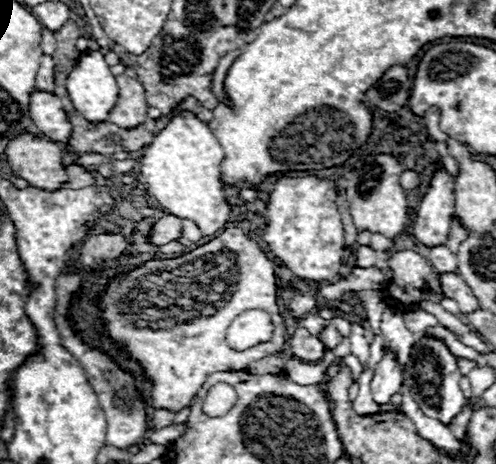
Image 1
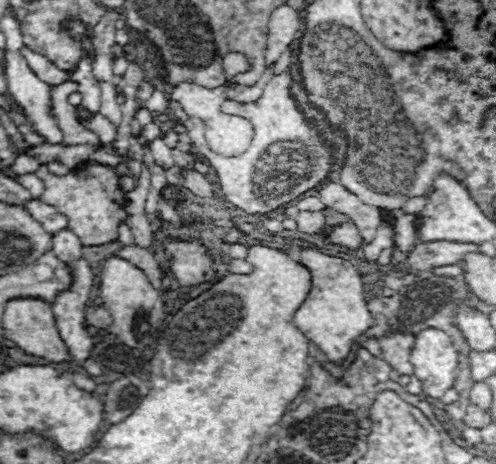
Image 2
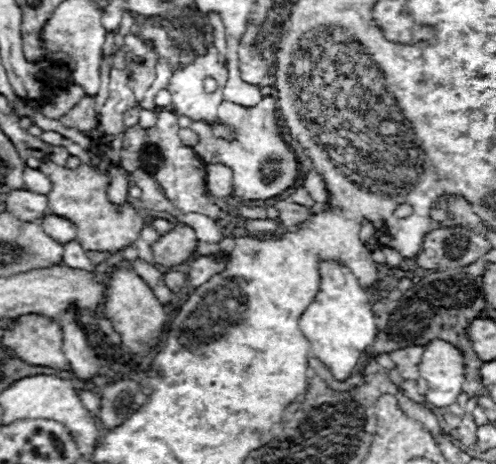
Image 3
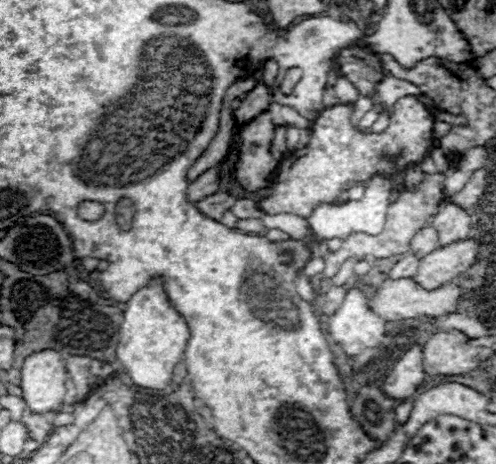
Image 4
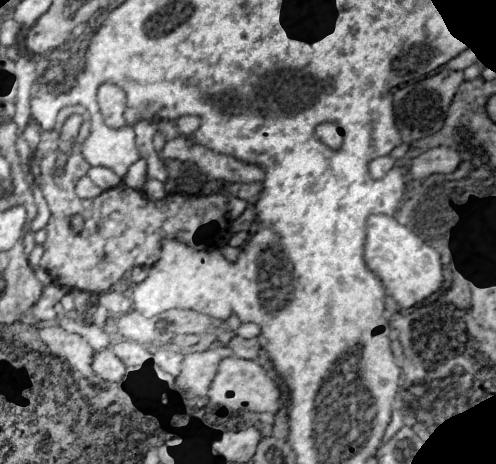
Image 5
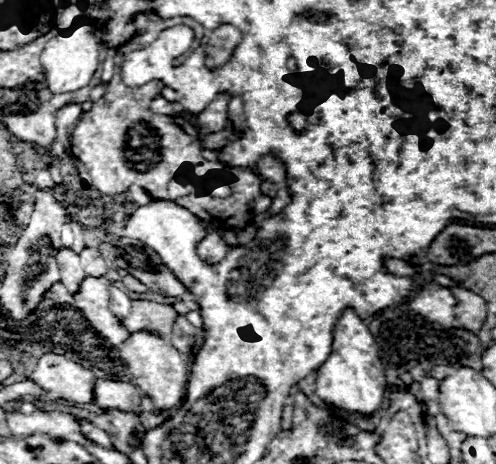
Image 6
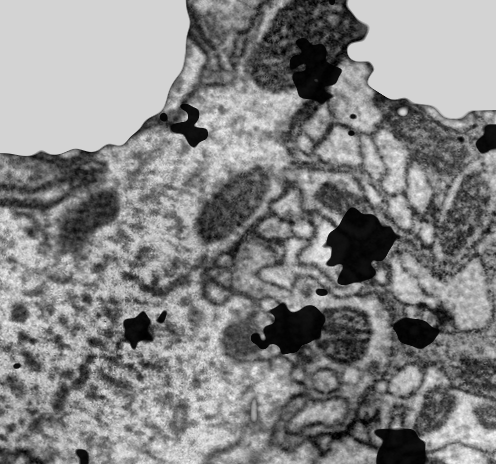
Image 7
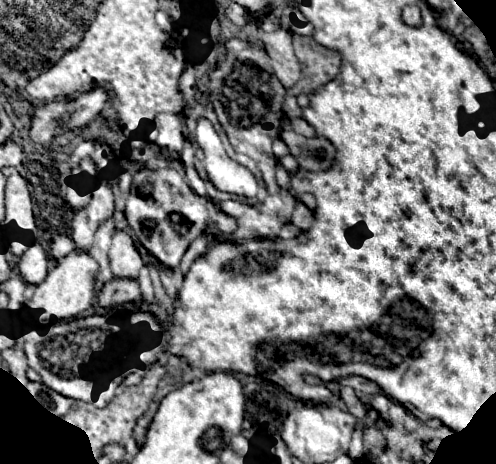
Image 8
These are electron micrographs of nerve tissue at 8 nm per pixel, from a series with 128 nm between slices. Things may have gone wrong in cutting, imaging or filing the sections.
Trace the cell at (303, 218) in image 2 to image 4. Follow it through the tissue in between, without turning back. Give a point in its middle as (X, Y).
(215, 206)

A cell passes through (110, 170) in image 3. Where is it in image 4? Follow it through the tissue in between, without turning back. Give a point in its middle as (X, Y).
(368, 216)

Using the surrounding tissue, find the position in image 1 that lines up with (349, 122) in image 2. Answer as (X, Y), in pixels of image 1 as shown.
(131, 325)

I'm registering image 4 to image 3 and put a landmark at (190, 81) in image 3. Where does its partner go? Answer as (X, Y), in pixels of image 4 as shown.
(305, 81)

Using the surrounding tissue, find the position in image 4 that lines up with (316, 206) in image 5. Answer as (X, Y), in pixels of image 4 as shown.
(178, 256)

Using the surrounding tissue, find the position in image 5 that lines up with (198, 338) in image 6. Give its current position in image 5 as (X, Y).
(277, 346)

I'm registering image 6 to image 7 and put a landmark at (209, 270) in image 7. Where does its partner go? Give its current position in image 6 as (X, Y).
(281, 189)

